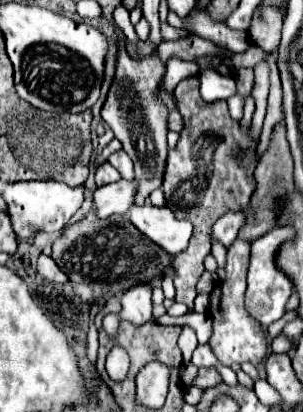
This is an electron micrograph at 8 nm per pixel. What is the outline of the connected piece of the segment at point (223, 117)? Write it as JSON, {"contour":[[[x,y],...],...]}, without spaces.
{"contour":[[[197,77],[183,79],[175,89],[179,101],[179,113],[183,117],[183,131],[179,133],[179,141],[175,149],[169,149],[167,167],[163,175],[163,193],[165,205],[173,209],[177,219],[189,219],[195,229],[193,237],[185,251],[181,251],[175,261],[175,301],[183,301],[193,311],[193,299],[197,295],[195,285],[203,275],[203,259],[209,251],[209,233],[213,223],[225,215],[227,211],[241,211],[253,193],[255,179],[253,169],[257,165],[253,141],[249,133],[243,133],[243,143],[237,139],[235,123],[229,117],[227,101],[205,103],[199,97],[199,81]]]}

